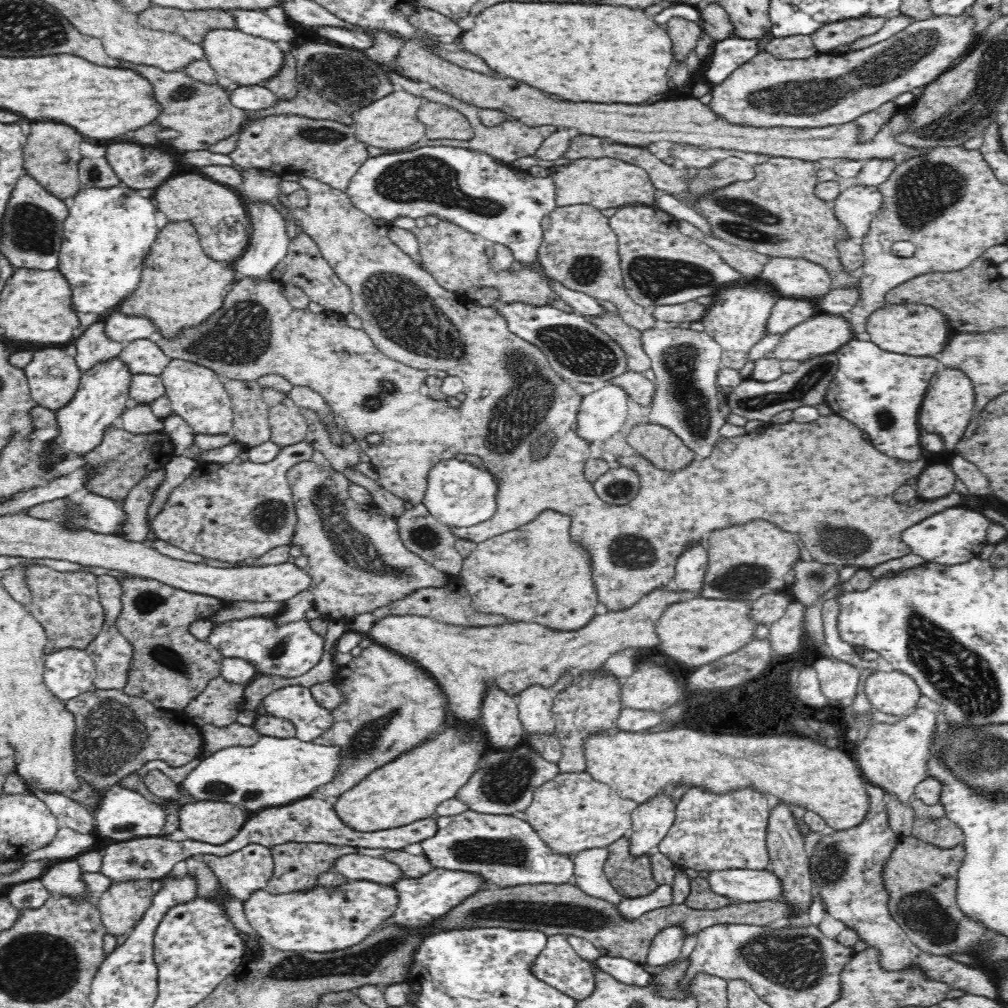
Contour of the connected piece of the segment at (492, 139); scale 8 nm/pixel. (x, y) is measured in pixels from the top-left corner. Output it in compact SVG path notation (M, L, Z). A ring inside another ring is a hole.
M426 90L422 94L424 98L428 98L429 101L435 103L442 103L448 105L449 107L459 110L464 116L466 116L471 122L474 134L470 140L461 141L461 140L450 140L450 139L436 139L430 140L426 135L422 140L419 140L416 144L403 148L400 151L411 152L422 147L429 146L451 146L452 148L464 148L470 149L472 151L478 151L478 153L484 153L490 155L493 159L501 161L503 164L509 164L513 160L518 160L518 158L524 158L524 156L532 156L538 147L553 133L556 132L556 126L539 126L539 127L530 127L526 124L516 120L516 121L506 121L500 123L499 125L493 127L486 127L481 123L481 118L478 117L476 111L478 110L477 106L468 104L464 101L460 101L457 98L454 98L452 94L442 92L441 90Z

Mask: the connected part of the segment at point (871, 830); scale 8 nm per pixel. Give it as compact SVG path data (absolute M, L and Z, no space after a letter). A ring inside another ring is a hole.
M867 782L866 791L869 806L864 821L852 829L838 830L824 836L809 856L814 892L823 901L825 912L856 931L859 940L865 942L867 947L878 949L878 965L884 971L896 972L918 967L928 979L944 982L950 989L963 990L966 995L985 996L996 1001L1000 996L998 985L982 969L982 964L974 966L960 963L947 955L923 951L911 941L890 914L882 868L901 836L896 835L889 826L886 805L888 794Z

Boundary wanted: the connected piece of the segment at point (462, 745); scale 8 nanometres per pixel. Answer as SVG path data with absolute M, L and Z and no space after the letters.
M492 685L483 698L481 708L484 729L457 724L442 726L434 738L374 770L366 780L338 797L338 802L333 805L338 819L355 832L372 833L431 818L442 802L456 798L468 783L487 748L509 751L526 743L517 701L517 698Z

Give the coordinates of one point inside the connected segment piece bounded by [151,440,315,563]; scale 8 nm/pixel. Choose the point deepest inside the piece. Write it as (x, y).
(236, 511)

